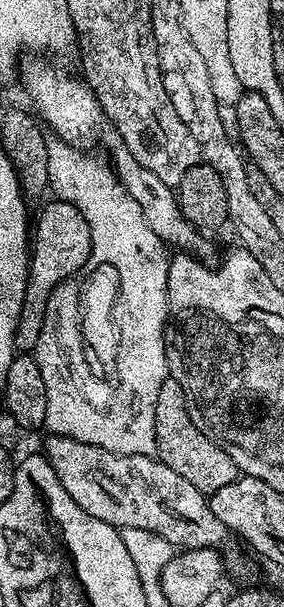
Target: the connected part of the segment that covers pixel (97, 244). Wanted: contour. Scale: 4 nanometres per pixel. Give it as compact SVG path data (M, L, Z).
M57 139L47 140L48 149L48 175L50 176L49 192L57 200L72 203L73 207L84 215L91 228L91 254L88 261L74 276L62 281L48 299L47 314L44 315L44 325L40 330L39 342L36 343L32 355L40 367L40 375L44 379L44 391L48 395L48 411L46 412L45 428L51 434L59 437L71 437L80 443L92 443L96 447L104 447L104 451L112 451L120 455L144 455L155 456L156 427L154 416L156 415L156 395L160 395L160 383L164 383L168 376L166 367L166 322L168 310L166 307L166 288L168 287L168 267L171 254L167 246L158 238L156 231L148 227L144 219L144 211L140 211L140 203L132 199L132 195L126 193L118 181L118 175L105 160L97 161L86 153L74 153L73 144Z

